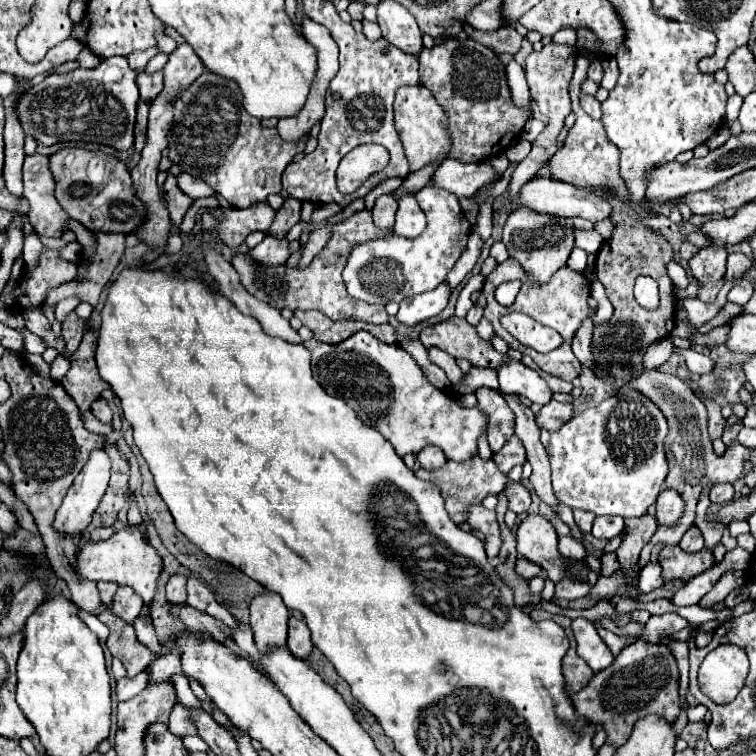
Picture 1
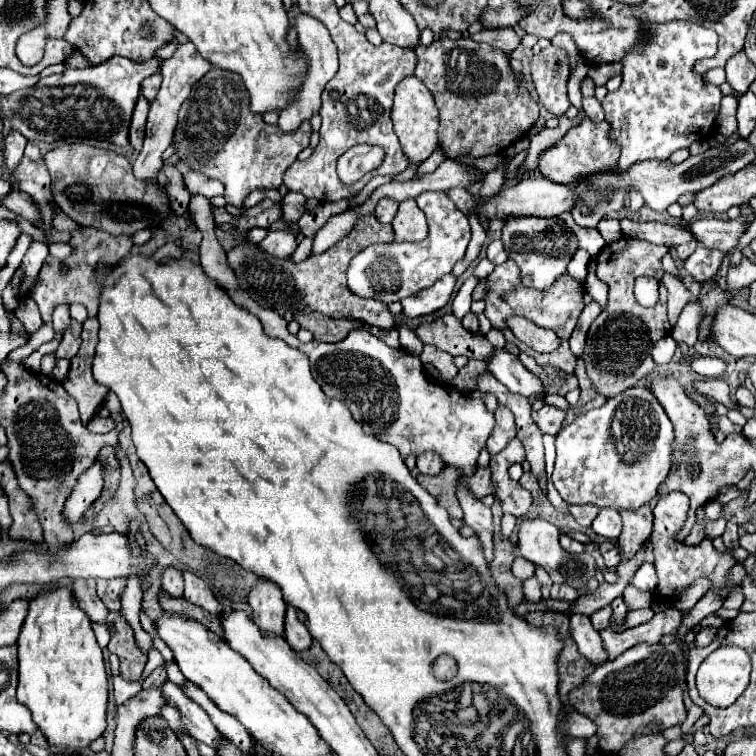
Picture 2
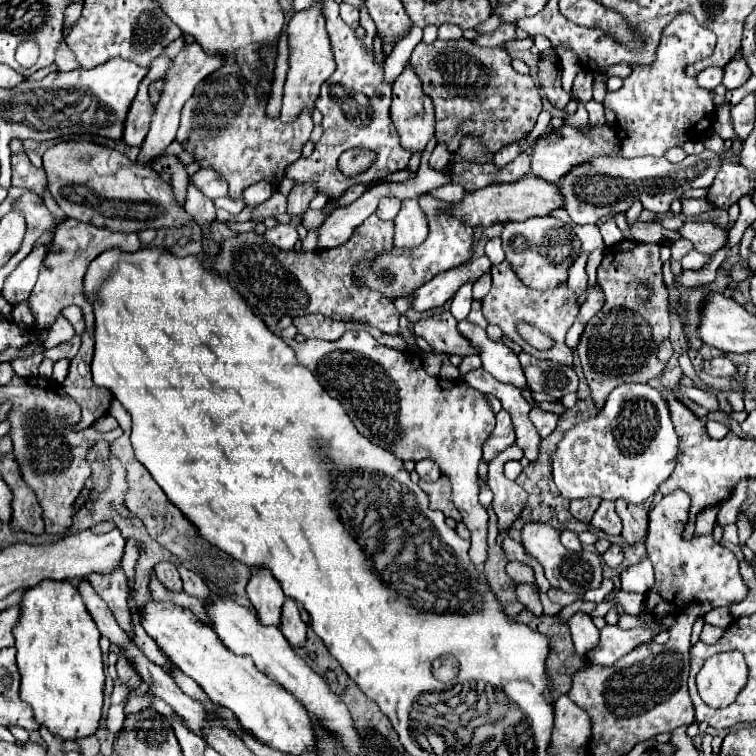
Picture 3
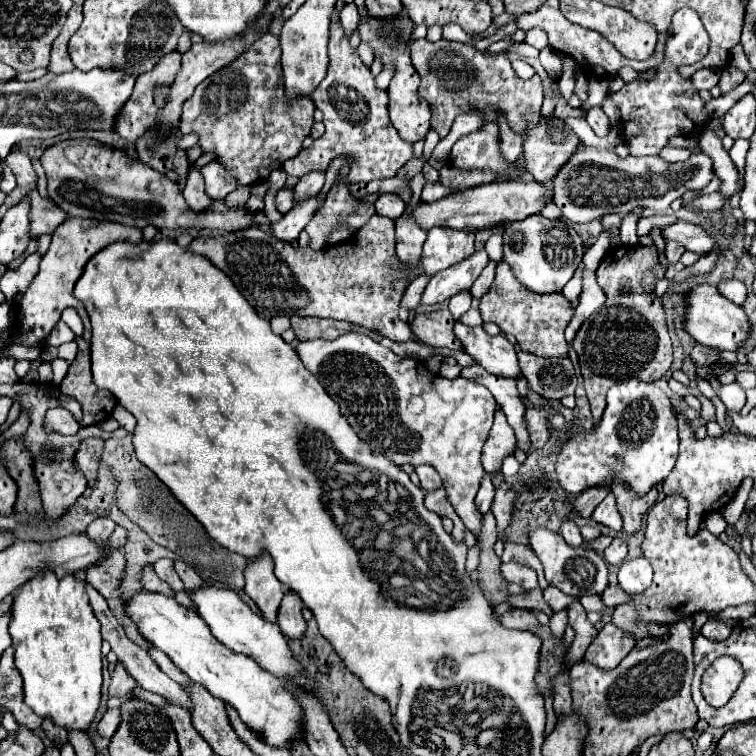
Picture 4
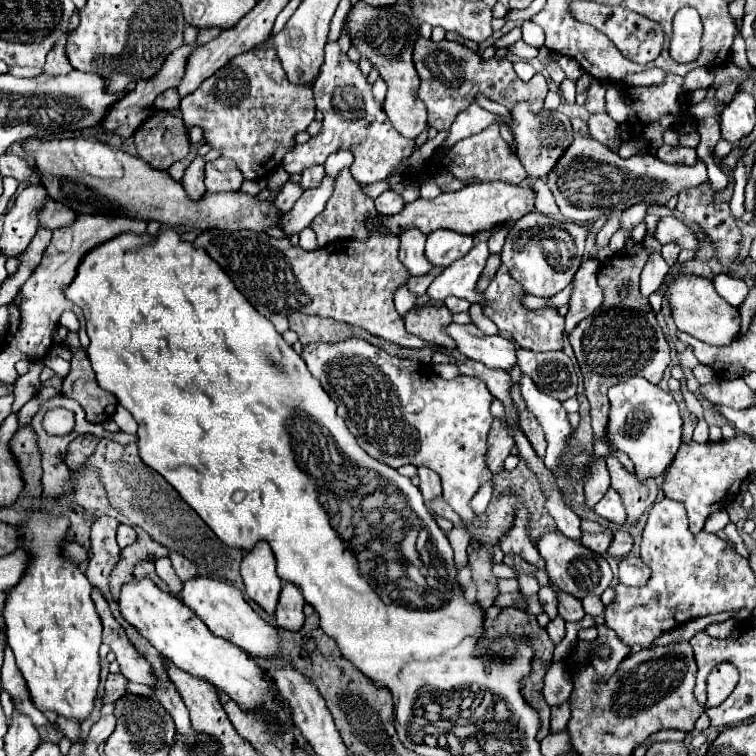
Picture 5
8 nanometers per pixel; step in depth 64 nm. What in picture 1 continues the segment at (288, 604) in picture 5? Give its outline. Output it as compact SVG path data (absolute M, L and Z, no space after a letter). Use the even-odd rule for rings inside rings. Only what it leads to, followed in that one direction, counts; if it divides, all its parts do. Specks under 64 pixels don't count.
M290 618L290 620L288 620L288 650L290 650L296 658L304 660L304 658L310 656L312 648L314 648L314 644L312 644L308 626L306 626L302 620Z

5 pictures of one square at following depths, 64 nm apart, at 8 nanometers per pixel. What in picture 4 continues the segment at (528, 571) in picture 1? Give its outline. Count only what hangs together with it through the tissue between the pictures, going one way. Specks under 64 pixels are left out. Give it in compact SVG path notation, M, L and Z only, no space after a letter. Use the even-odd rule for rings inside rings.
M508 562L508 564L502 564L502 572L504 572L508 582L520 584L524 590L534 590L538 586L536 572L532 568L528 568L528 566L522 566L522 564L516 564L516 562Z

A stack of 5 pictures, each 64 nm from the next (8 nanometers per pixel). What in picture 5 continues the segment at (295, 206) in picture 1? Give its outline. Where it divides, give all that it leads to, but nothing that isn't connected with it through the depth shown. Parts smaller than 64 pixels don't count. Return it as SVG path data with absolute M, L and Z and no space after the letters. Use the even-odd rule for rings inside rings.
M316 166L316 168L306 168L302 172L302 180L300 180L300 186L304 190L310 190L310 188L318 188L320 182L324 178L324 166Z

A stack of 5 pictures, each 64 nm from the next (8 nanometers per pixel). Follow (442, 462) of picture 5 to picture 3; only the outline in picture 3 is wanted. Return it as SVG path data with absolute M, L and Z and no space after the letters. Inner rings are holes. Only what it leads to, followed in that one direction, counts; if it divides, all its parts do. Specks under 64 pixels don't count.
M354 330L346 332L340 340L324 342L324 340L306 340L296 342L294 338L286 340L290 348L296 350L300 364L304 364L312 374L318 378L322 388L336 400L340 400L350 416L350 420L356 424L358 432L366 436L368 440L390 448L400 456L402 460L422 460L432 458L438 462L442 474L450 476L452 490L454 490L454 504L462 514L462 522L472 532L472 548L470 558L476 566L482 566L486 562L488 552L488 510L478 502L478 462L482 458L482 444L490 436L494 428L494 412L488 406L482 392L476 392L466 382L448 382L442 378L432 378L426 374L422 358L414 352L400 352L392 350L388 346L378 344L366 330Z

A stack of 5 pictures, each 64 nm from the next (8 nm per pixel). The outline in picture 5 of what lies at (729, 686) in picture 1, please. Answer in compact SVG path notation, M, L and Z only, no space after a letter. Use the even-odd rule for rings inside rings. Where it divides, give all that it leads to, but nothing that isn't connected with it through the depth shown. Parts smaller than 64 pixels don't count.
M722 662L714 666L714 670L706 678L708 682L706 704L720 706L730 696L730 692L736 688L738 678L740 678L738 668L734 668L730 662Z

